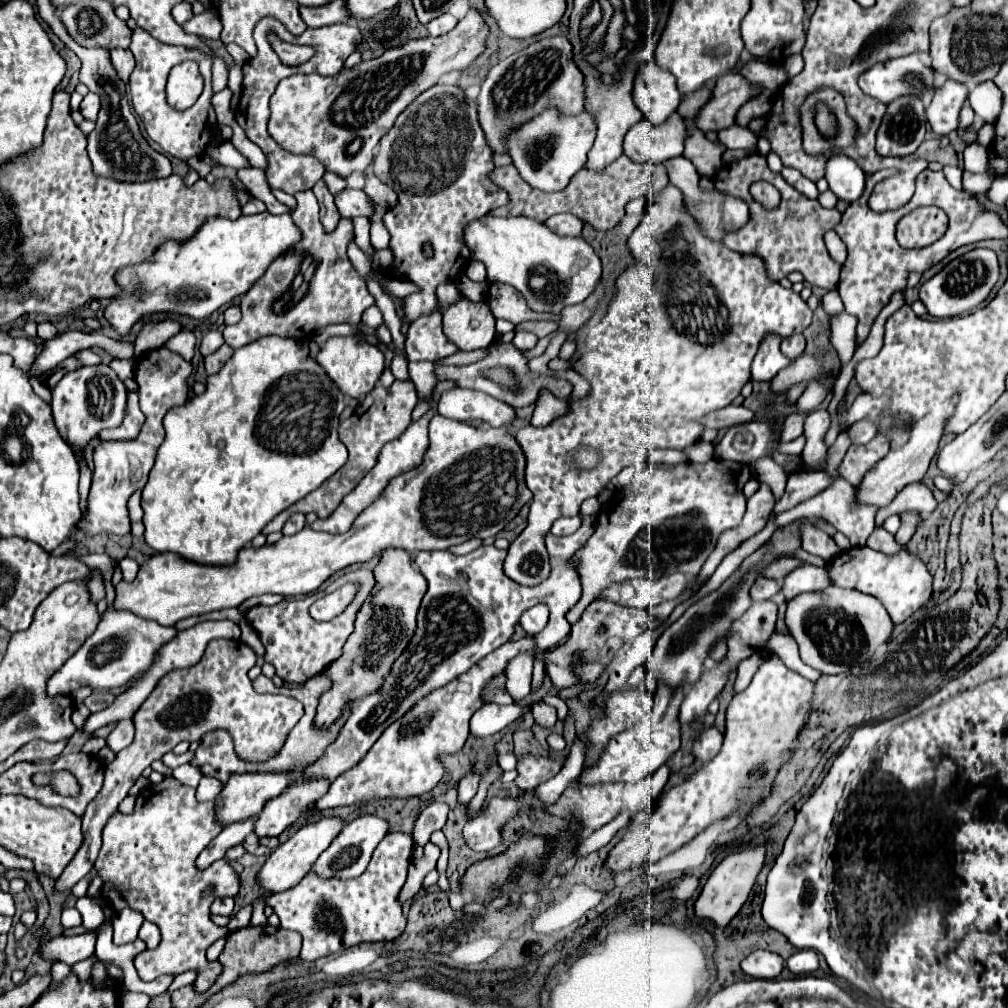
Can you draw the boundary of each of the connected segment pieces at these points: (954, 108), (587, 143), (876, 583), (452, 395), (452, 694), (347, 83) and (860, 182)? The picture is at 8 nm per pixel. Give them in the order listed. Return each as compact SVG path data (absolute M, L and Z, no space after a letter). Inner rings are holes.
M947 80L933 96L933 102L927 108L927 120L935 134L945 136L953 132L959 124L959 110L967 98L967 86Z
M545 108L537 118L525 122L511 136L507 134L507 154L513 160L519 176L533 188L543 192L561 192L567 188L569 180L587 164L587 152L591 150L595 140L595 116L589 110L581 114L567 116L557 108ZM539 142L545 142L549 152L545 162L535 162L535 154L539 152Z
M869 546L849 548L847 552L843 550L835 560L829 562L827 572L829 572L829 578L835 586L855 588L863 594L871 594L877 600L881 600L881 604L885 606L893 624L901 624L915 610L919 610L931 596L933 578L927 572L925 564L917 558L919 556L907 552L905 548L897 554L883 554L883 552L877 552Z
M453 388L443 392L437 412L453 420L481 420L491 428L511 426L515 420L515 408L477 390Z
M531 638L511 640L503 644L497 652L491 652L481 662L477 662L465 676L453 680L445 688L431 692L417 704L417 708L409 710L401 720L393 722L383 734L377 744L357 762L357 766L349 768L341 776L337 776L329 788L329 792L313 802L311 810L329 810L337 806L351 806L355 802L365 802L373 796L387 798L387 796L421 796L437 786L443 776L441 754L455 754L461 750L469 736L469 718L483 706L481 704L481 688L485 688L487 680L493 674L503 672L507 662L515 658L519 652L533 648Z
M469 10L459 24L437 38L421 38L409 40L401 48L391 48L383 56L361 62L355 68L343 68L337 76L321 76L321 74L293 74L279 82L275 94L271 96L271 120L269 134L289 152L295 154L313 154L317 156L329 172L335 172L347 178L353 172L365 172L373 162L373 152L379 140L389 132L395 124L397 116L427 88L437 84L437 78L453 72L465 70L471 62L485 50L485 38L489 34L489 26L483 22L477 10Z
M833 154L825 164L825 180L829 190L845 202L853 202L863 194L865 172L845 154Z

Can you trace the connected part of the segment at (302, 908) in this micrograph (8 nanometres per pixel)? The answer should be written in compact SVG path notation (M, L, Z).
M387 834L375 848L367 870L359 878L321 880L319 876L307 874L291 890L267 898L267 906L273 906L281 920L281 928L295 930L303 936L301 960L317 960L361 942L383 942L401 936L407 918L401 912L399 892L407 878L411 848L411 834Z

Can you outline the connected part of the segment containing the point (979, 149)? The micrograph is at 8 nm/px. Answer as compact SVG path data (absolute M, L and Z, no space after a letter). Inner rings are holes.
M971 144L965 148L965 170L987 172L989 168L989 148L981 144Z

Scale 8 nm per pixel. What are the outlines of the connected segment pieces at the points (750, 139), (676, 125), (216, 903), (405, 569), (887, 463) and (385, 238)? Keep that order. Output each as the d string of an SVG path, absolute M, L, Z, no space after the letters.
M733 124L727 130L719 132L719 140L727 146L727 148L753 148L757 144L757 136L743 126Z
M673 112L663 124L649 124L641 118L633 124L625 136L625 154L637 162L661 164L669 158L683 154L683 142L687 136L685 120Z
M215 898L211 904L211 912L221 914L221 916L229 916L233 912L233 898Z
M401 548L383 550L381 560L373 572L377 576L377 592L371 596L371 606L369 600L363 604L361 612L357 614L355 632L345 644L345 652L325 670L333 672L333 692L325 692L325 696L319 700L317 724L321 724L321 728L325 728L325 724L333 724L349 700L357 700L369 692L375 692L381 686L381 676L389 672L397 656L401 656L405 650L409 636L413 636L417 608L425 596L427 584L421 572L413 566L409 552Z
M957 394L951 396L951 400L943 406L943 410L939 412L931 412L929 416L921 418L913 430L911 430L911 436L909 436L909 442L905 446L897 446L893 448L883 460L879 460L863 478L861 482L855 486L857 490L857 504L871 504L871 506L877 506L877 508L883 508L887 506L907 484L913 484L913 482L921 482L935 452L937 452L937 446L939 446L939 440L945 432L945 424L947 420L951 418L953 410L955 410L955 404L957 404Z
M377 206L377 210L379 210L379 216L377 216L375 220L371 220L371 242L373 242L375 248L391 248L391 246L389 246L391 234L387 232L385 224L381 222L385 210L383 210L381 206Z

